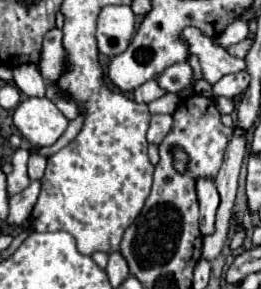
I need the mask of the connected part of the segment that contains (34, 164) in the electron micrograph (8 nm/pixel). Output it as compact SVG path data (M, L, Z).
M31 155L29 157L29 179L37 181L43 175L43 169L45 169L45 157Z

